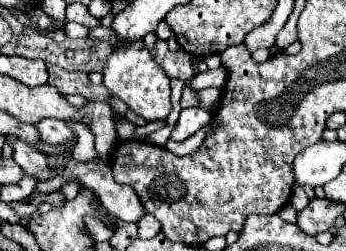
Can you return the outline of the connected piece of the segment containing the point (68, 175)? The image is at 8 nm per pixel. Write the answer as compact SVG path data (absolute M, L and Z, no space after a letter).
M73 156L67 158L67 166L65 166L65 170L63 170L61 174L57 174L57 178L51 178L49 182L41 182L41 184L37 184L32 194L27 196L27 198L24 198L22 201L29 203L36 193L51 194L51 192L59 190L61 186L65 186L65 184L69 184L69 182L77 182L77 184L81 184L83 188L93 190L93 192L99 196L101 204L103 204L103 206L105 206L105 208L107 208L115 218L119 218L119 220L125 220L125 222L137 222L137 220L145 214L145 208L141 206L141 202L137 202L137 194L133 192L133 188L131 188L131 186L117 184L117 182L113 180L113 174L111 174L111 166L109 166L109 162L103 162L103 160L79 162L79 160L75 160Z

